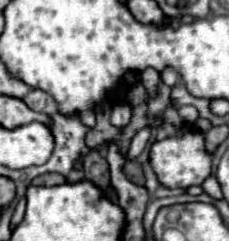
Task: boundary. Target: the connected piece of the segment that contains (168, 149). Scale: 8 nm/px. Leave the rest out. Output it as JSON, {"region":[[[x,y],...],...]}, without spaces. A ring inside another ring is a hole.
{"region":[[[185,130],[181,138],[167,138],[163,142],[155,142],[151,146],[149,162],[159,178],[159,182],[167,188],[189,188],[195,184],[203,184],[211,174],[211,156],[205,152],[203,136],[195,130]]]}

